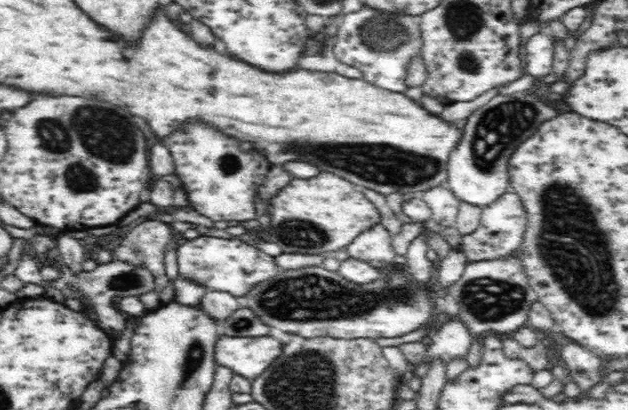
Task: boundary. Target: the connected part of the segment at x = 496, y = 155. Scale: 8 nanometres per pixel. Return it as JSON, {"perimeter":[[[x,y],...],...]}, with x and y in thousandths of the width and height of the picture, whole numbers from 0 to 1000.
{"perimeter":[[[826,222],[814,232],[795,227],[779,249],[756,268],[740,293],[739,327],[731,351],[713,380],[713,437],[709,456],[721,466],[728,483],[737,483],[752,502],[780,500],[791,488],[811,454],[809,395],[830,346],[836,346],[865,293],[887,283],[863,241],[846,222]]]}

